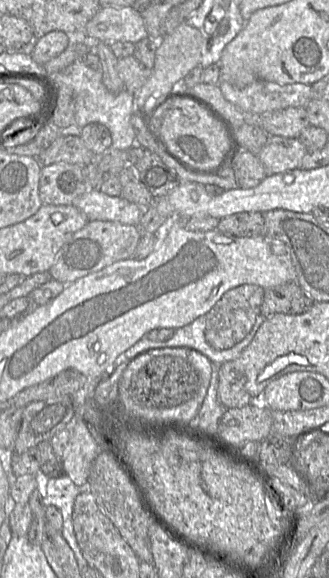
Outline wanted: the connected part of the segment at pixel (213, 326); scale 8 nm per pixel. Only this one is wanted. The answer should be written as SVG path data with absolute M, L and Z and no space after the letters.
M244 284L232 288L205 314L207 321L205 337L208 344L216 350L226 350L240 343L252 330L261 314L261 305L265 290L258 285Z

